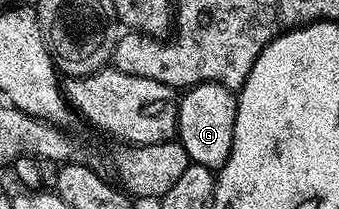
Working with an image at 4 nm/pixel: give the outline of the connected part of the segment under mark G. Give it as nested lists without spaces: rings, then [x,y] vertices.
[[[196,83],[184,90],[178,100],[177,142],[183,146],[192,163],[218,169],[225,165],[233,149],[233,127],[237,121],[236,92],[219,83]]]

